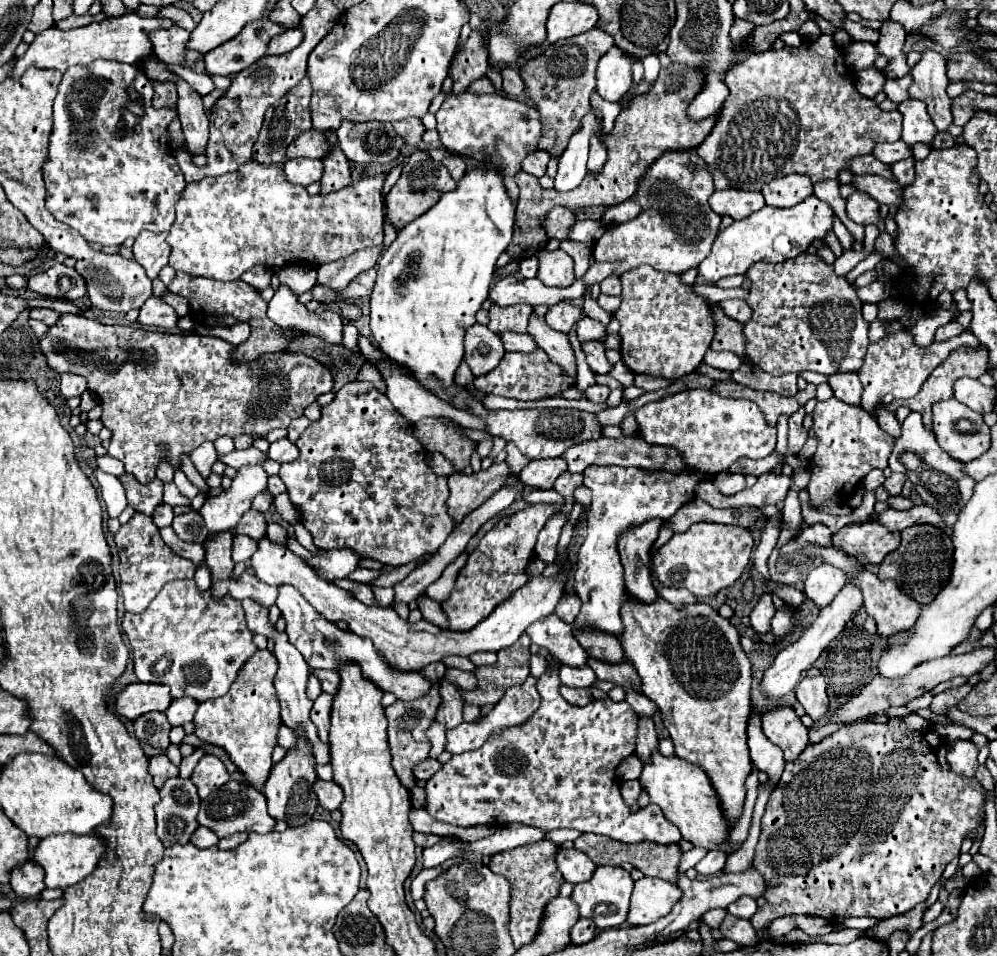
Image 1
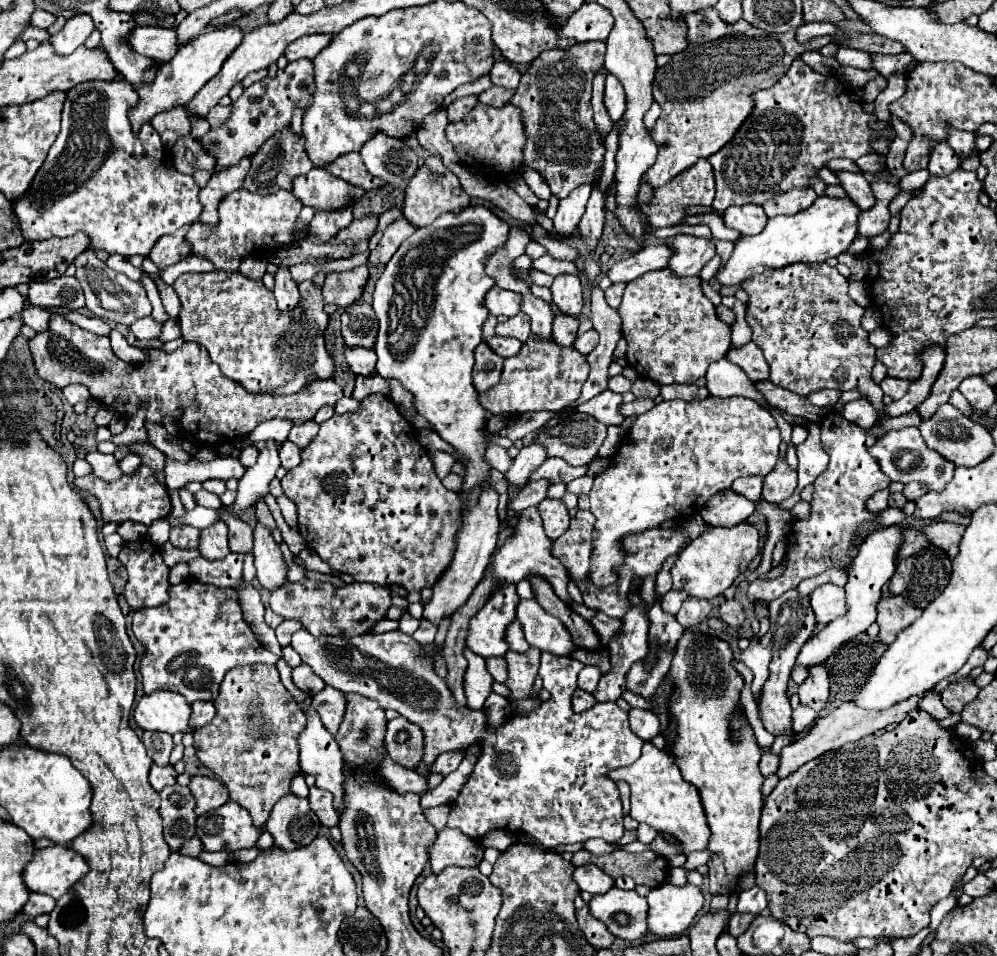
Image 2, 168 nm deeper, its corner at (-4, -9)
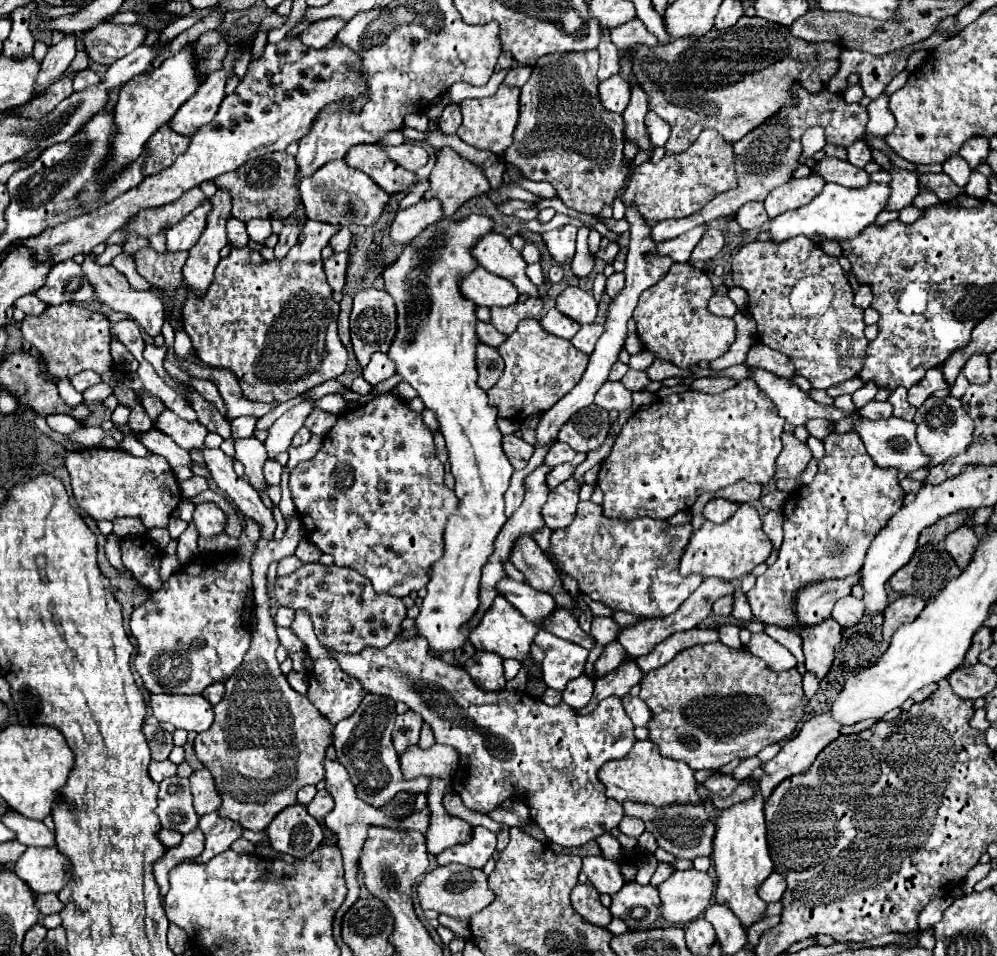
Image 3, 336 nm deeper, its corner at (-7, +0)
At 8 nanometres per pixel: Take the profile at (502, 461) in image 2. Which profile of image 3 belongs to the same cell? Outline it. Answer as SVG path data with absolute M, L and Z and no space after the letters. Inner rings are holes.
M504 435L502 437L502 447L504 447L504 453L506 453L506 457L510 459L510 463L512 463L512 467L516 471L524 469L526 463L528 463L528 459L534 453L534 447L530 443L522 441L516 435Z

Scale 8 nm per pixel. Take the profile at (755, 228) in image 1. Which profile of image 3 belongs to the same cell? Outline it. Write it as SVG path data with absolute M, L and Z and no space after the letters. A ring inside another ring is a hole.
M826 183L822 193L816 195L816 199L812 199L808 205L780 213L774 219L770 219L770 241L784 243L786 239L792 239L796 235L804 235L816 243L854 239L864 227L874 223L876 215L884 209L888 195L890 187L884 183L870 183L862 189L848 189L836 183Z

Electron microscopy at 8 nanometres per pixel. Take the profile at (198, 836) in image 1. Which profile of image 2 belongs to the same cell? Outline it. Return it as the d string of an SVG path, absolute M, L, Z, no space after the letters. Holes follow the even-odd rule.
M193 836L191 840L185 840L183 844L181 844L181 848L179 848L179 852L183 854L183 856L199 856L201 852L203 852L203 848L201 848L201 840L197 840L197 836Z

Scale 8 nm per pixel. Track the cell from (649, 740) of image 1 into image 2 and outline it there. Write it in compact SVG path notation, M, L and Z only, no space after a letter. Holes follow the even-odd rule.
M631 708L631 710L629 710L629 726L631 726L631 730L633 730L641 740L651 740L653 736L661 734L659 718L657 718L653 712L649 712L649 710Z

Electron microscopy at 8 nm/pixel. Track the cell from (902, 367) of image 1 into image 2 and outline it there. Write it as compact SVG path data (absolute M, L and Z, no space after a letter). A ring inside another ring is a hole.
M889 376L881 382L881 390L883 390L883 394L891 396L893 400L903 398L905 392L909 390L909 386L911 386L911 382L905 382L905 380L893 380L893 378L889 378Z

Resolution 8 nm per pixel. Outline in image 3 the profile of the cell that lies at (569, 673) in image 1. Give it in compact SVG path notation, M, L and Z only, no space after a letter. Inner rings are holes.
M612 641L610 645L604 647L602 655L598 657L598 661L594 663L594 679L614 671L624 659L628 657L628 653L624 651L624 647L618 643L618 641Z

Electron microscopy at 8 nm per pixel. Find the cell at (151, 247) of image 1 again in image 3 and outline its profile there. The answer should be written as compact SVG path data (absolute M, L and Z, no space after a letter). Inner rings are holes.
M204 201L190 215L186 215L180 223L176 223L176 227L166 229L166 247L170 253L190 251L194 247L194 243L200 239L206 227L208 211L210 211L210 201Z

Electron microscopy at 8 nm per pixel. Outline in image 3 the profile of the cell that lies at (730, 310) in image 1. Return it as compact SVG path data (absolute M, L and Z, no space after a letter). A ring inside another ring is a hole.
M714 295L708 303L708 309L714 313L714 315L722 315L722 317L734 317L736 315L736 305L734 301L728 297L728 295Z

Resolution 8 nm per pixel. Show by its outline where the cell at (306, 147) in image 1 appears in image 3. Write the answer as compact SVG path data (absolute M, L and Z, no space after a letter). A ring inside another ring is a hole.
M356 145L348 151L346 163L352 169L366 173L386 193L408 189L416 177L412 171L404 171L400 165L390 161L380 145Z

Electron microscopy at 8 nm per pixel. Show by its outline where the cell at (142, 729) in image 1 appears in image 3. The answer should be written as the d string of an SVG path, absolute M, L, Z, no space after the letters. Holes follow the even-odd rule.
M146 723L144 725L144 735L146 735L146 741L150 745L150 751L152 751L152 759L154 761L166 761L174 743L172 743L172 733L168 731L162 731L160 727L156 725L150 725Z

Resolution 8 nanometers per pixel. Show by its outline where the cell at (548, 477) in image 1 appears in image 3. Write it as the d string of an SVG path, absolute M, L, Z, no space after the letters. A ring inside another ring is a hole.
M556 441L556 443L550 447L550 451L548 451L546 459L544 459L544 465L548 465L548 467L556 467L556 465L562 465L562 463L580 465L584 459L586 459L584 453L576 453L576 451L572 451L572 447L568 447L568 445Z

